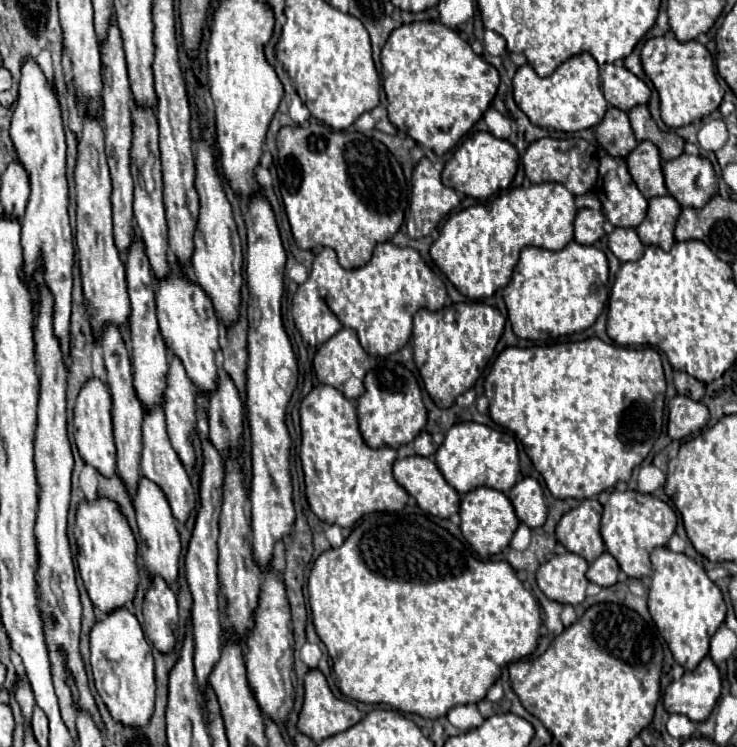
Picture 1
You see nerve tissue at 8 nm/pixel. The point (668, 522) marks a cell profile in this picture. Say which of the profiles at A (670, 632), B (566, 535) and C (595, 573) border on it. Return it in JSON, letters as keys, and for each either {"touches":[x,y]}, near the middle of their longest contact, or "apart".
{"A":{"touches":[650,560]},"B":{"touches":[600,530]},"C":{"touches":[615,558]}}

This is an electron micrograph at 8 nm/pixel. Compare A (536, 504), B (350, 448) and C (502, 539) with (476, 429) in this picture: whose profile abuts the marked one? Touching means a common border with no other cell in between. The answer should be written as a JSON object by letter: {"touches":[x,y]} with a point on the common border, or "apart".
{"A":{"touches":[514,484]},"B":"apart","C":{"touches":[488,487]}}

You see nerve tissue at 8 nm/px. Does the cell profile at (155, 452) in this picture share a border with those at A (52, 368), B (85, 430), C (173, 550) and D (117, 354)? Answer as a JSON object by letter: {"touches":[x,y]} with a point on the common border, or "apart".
{"A":"apart","B":"apart","C":{"touches":[165,497]},"D":{"touches":[142,445]}}

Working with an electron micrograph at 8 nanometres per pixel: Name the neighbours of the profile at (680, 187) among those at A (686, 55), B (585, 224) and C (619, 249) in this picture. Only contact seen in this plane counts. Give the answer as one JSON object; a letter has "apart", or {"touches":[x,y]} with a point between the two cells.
{"A":"apart","B":"apart","C":"apart"}

